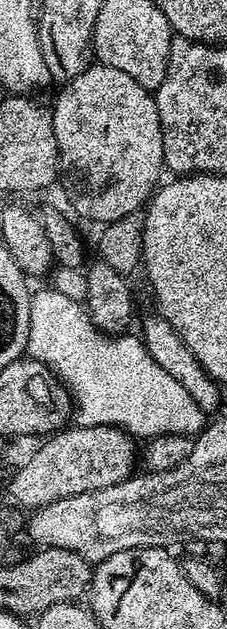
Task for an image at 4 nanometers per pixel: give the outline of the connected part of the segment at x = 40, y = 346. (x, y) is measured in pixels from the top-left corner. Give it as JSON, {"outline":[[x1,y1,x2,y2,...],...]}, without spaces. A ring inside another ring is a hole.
{"outline":[[53,289,46,290,36,290,31,297,26,354,34,362,42,363,48,372,55,374,56,371,67,382,66,390,73,400,73,419,78,426,117,427,141,441,165,434,198,436,205,426,205,413,189,397,187,390,173,381,173,377,169,377,169,373,165,373,165,369,161,369,157,361,153,361,138,334,124,333,108,337,91,324,84,304,69,301,69,297,64,297]]}

